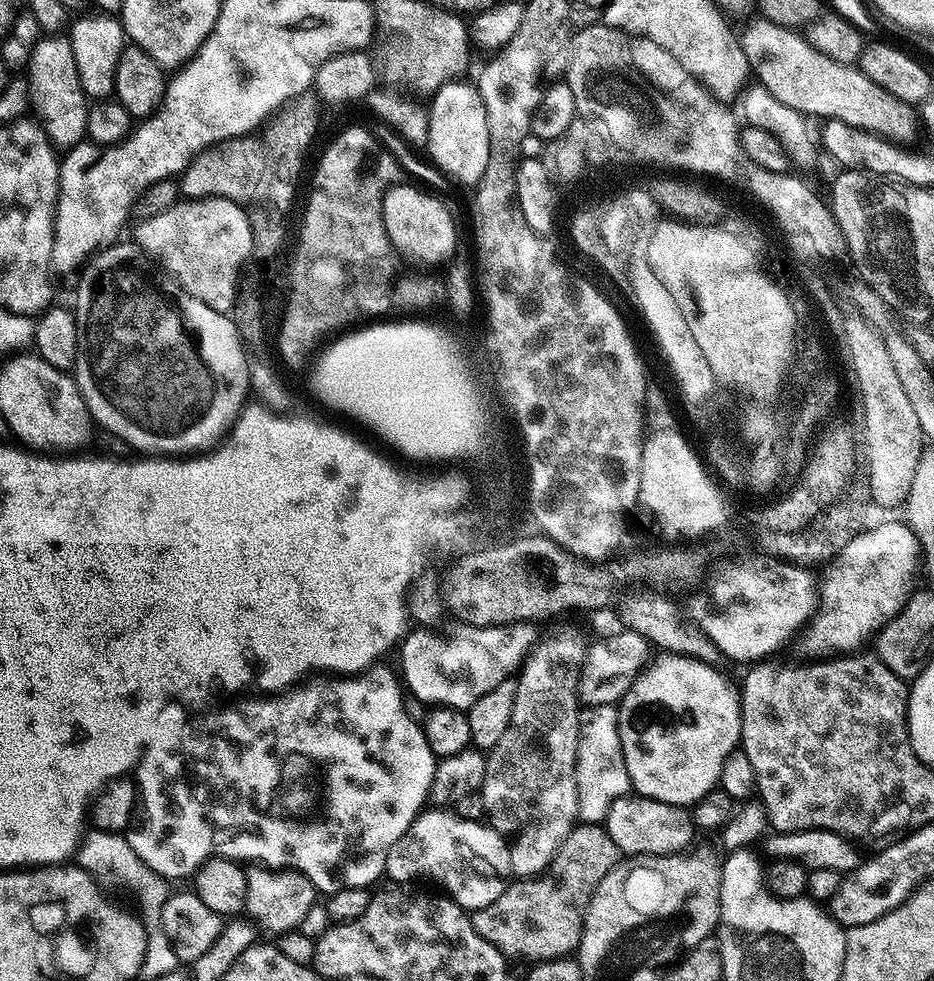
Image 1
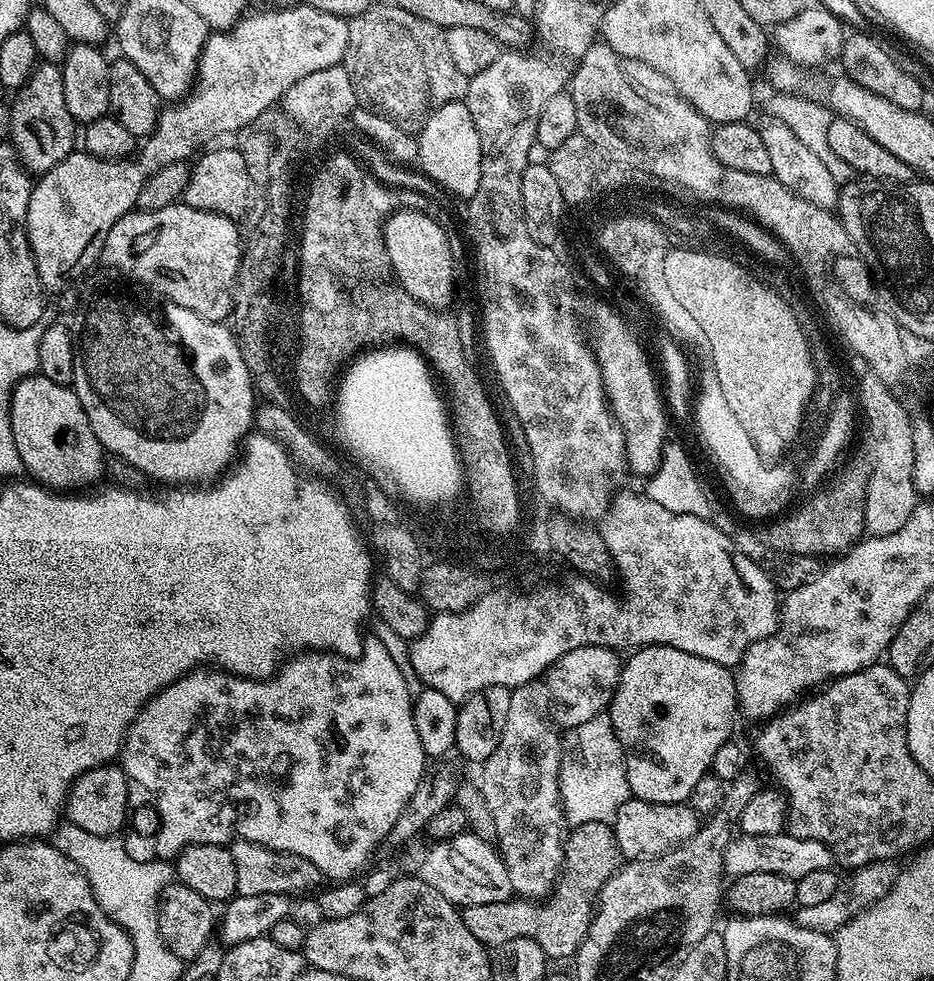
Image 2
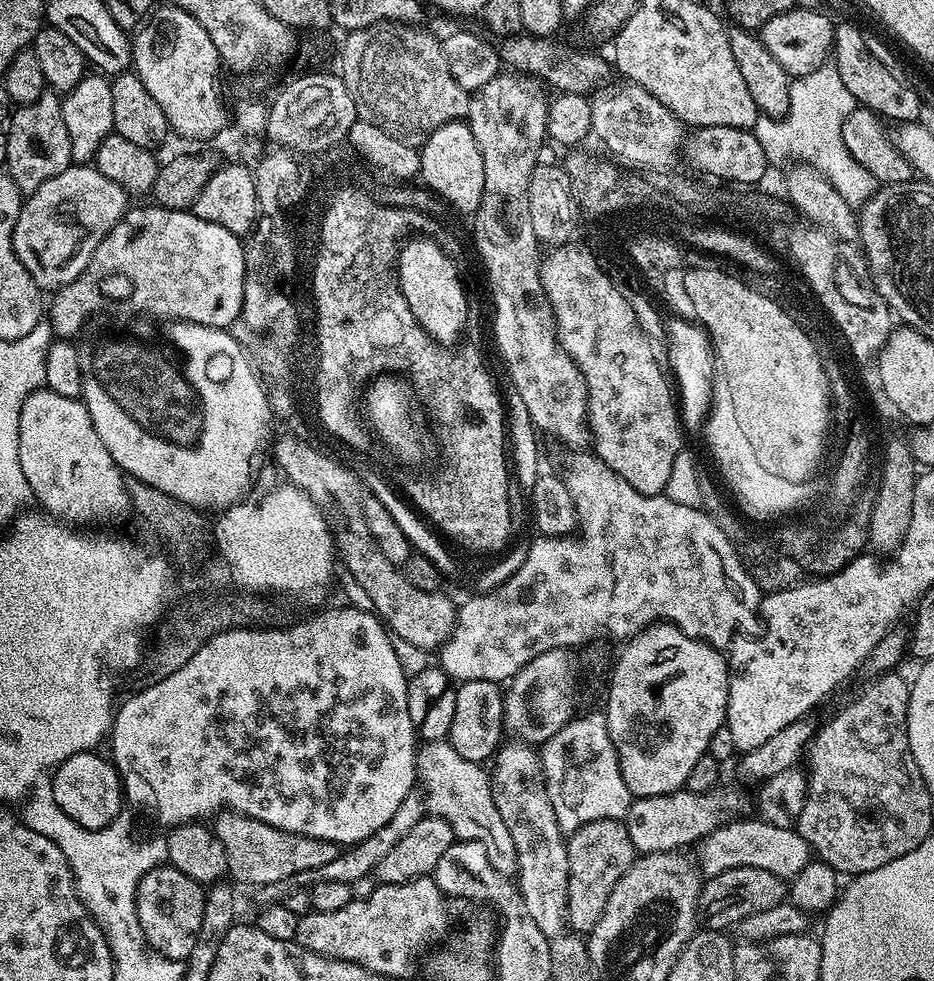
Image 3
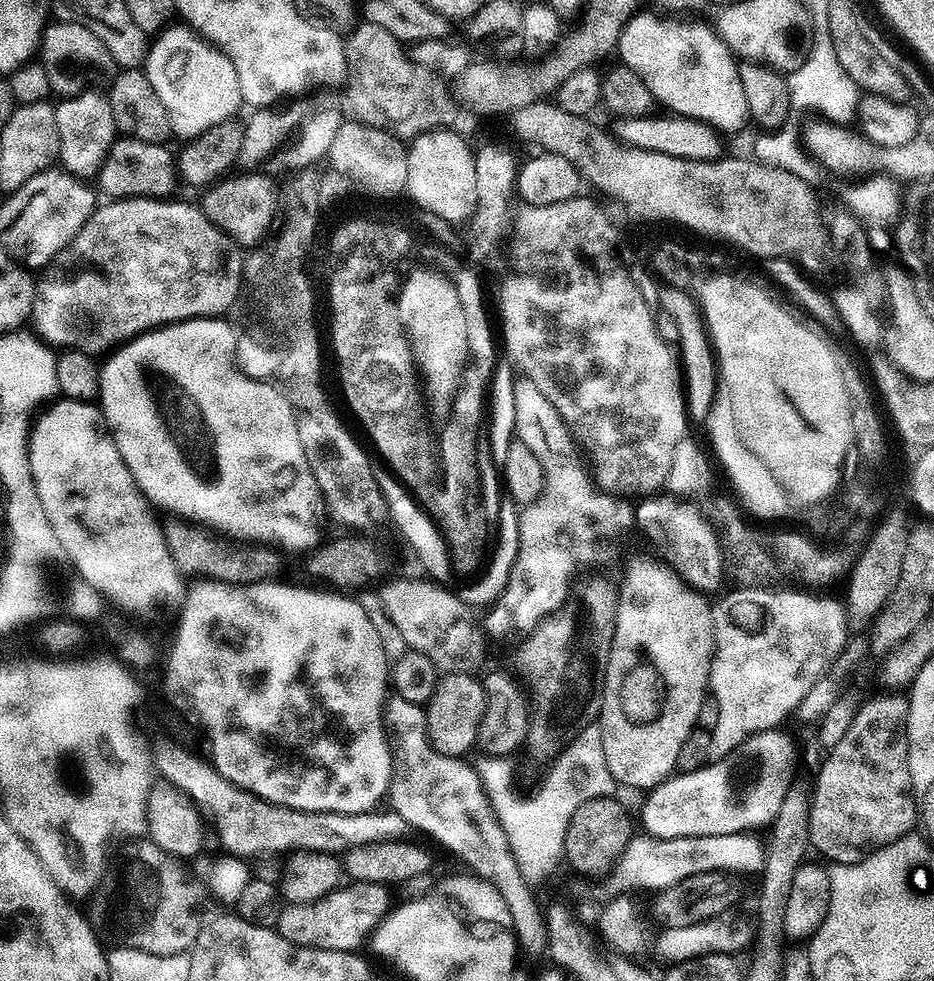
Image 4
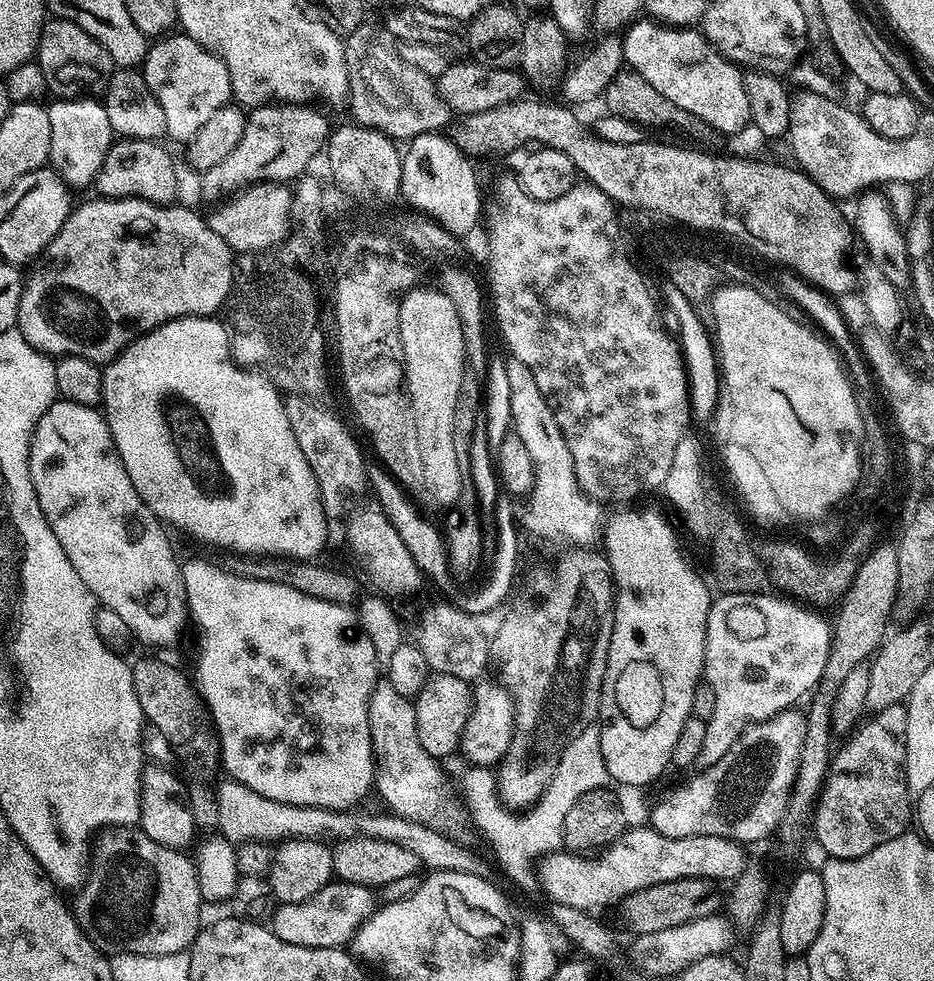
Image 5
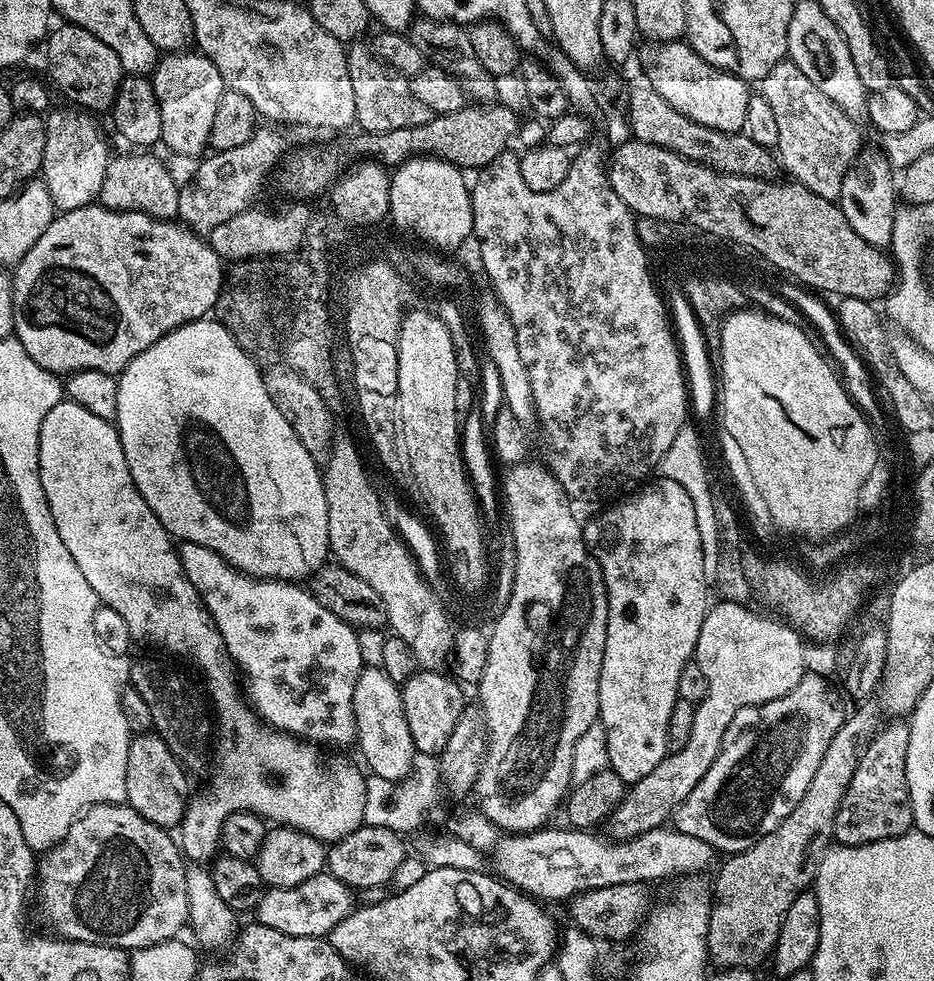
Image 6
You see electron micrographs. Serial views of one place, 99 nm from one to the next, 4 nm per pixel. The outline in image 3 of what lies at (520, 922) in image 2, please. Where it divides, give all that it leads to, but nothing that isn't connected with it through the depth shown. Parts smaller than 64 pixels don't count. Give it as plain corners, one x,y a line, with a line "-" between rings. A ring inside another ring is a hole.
595,820
586,822
567,837
568,845
568,914
567,921
573,932
589,934
598,925
606,909
607,899
615,884
628,870
638,853
630,842
624,820

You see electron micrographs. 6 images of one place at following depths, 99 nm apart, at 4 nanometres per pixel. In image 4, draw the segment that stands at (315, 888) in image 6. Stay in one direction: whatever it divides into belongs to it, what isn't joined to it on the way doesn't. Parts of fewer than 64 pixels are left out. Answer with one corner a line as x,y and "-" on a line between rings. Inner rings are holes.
348,882
338,887
323,900
306,902
305,904
285,903
279,909
280,917
275,929
282,938
286,938
291,944
297,944
303,948
321,948
322,950
338,950
339,952
356,952
359,944
369,939
370,934
375,933
376,925
388,915
389,889
383,884
361,884

